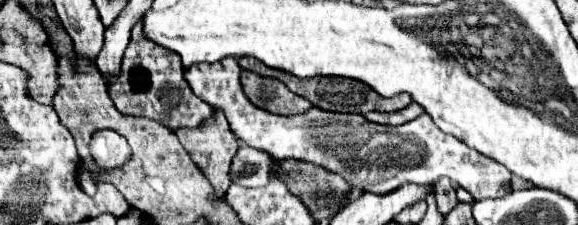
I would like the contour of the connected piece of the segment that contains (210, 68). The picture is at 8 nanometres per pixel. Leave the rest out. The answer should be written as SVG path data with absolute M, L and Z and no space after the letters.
M229 57L227 61L217 61L211 65L191 65L185 71L185 81L189 83L191 91L197 97L201 97L209 105L215 105L215 107L225 111L227 121L231 125L231 131L243 143L247 143L249 147L261 149L265 153L271 153L275 159L293 157L293 159L311 161L315 165L323 165L325 169L343 175L355 189L369 191L369 193L389 193L391 189L397 189L403 181L419 181L425 185L427 181L437 181L439 177L449 177L455 185L467 189L475 201L487 199L487 197L503 197L505 193L511 191L511 173L503 165L499 165L497 161L463 145L463 141L459 141L457 137L451 137L451 135L443 133L441 129L435 129L435 123L425 113L419 115L417 119L405 123L405 125L399 125L399 127L375 125L375 123L369 123L363 115L327 113L327 111L315 109L315 107L303 115L289 115L289 117L273 115L273 113L267 113L265 109L251 105L251 101L247 101L247 95L241 89L241 71L239 63L231 61L231 57Z

